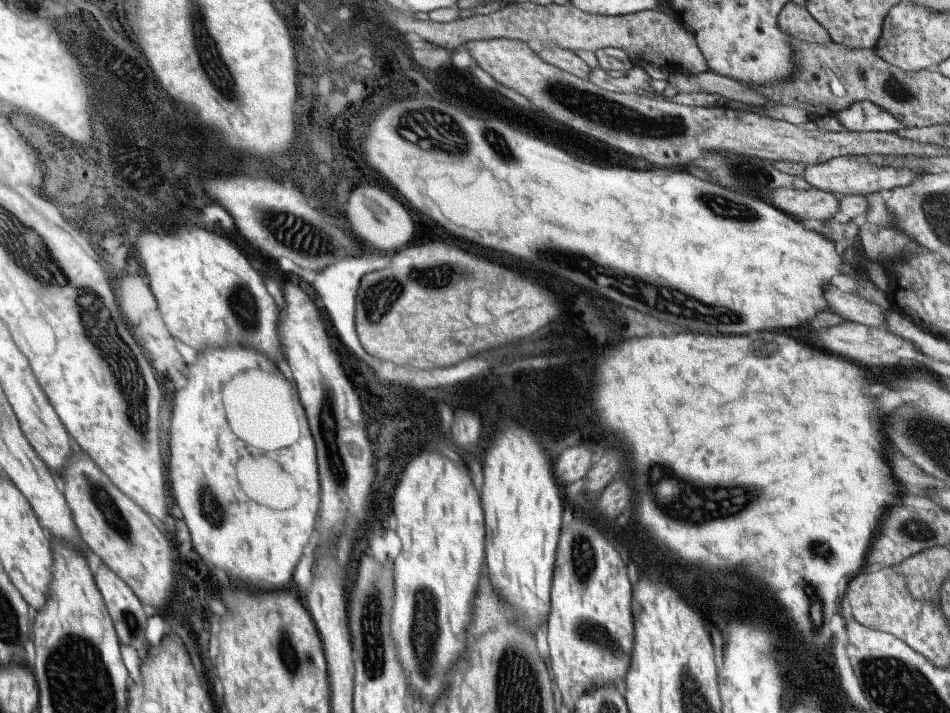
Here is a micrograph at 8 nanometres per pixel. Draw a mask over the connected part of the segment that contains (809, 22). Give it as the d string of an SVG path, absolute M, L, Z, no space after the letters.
M791 2L778 12L776 24L783 34L793 40L817 44L831 41L827 31L815 22L805 7L793 5Z

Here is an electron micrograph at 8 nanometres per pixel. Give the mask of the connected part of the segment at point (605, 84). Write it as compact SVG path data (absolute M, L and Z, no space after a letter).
M598 65L591 68L588 80L600 89L612 93L627 93L647 97L648 99L665 99L669 100L677 94L675 88L671 88L668 83L664 83L662 92L655 93L649 85L649 75L640 66L632 66L622 75L614 75L604 71Z

